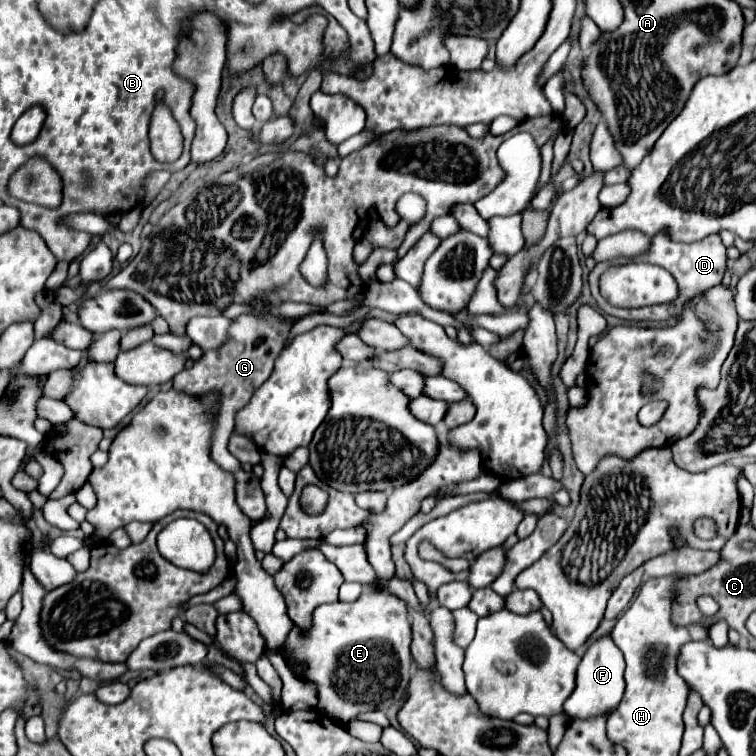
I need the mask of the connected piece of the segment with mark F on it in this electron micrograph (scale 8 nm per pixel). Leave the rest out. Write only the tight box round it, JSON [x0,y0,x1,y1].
[565,634,625,718]

